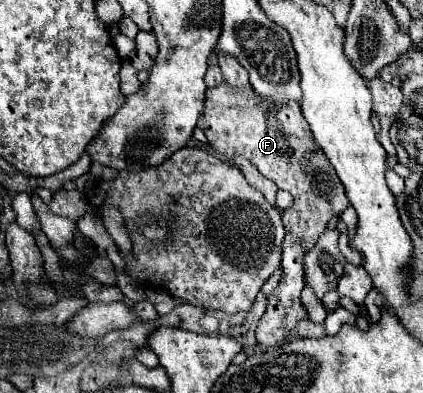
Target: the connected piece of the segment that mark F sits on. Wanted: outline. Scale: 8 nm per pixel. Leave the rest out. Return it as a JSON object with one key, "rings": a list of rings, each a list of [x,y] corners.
{"rings":[[[219,83],[205,91],[203,119],[203,131],[213,151],[227,159],[233,159],[235,155],[249,159],[267,179],[275,181],[279,189],[285,189],[295,197],[295,203],[283,211],[283,227],[287,231],[281,259],[283,275],[275,291],[267,297],[267,311],[255,331],[261,349],[279,347],[285,343],[291,329],[295,329],[295,325],[307,315],[299,299],[303,291],[303,253],[307,251],[307,245],[325,231],[329,219],[339,217],[349,207],[349,201],[339,177],[331,165],[327,165],[327,159],[295,101],[291,101],[287,109],[279,109],[279,105],[271,105],[271,101],[259,97],[251,87],[235,89],[227,83]]]}

